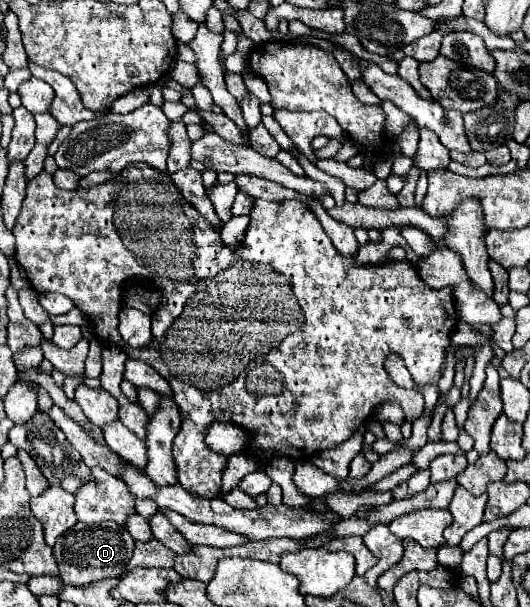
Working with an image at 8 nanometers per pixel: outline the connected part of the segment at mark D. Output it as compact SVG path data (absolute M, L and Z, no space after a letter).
M77 522L73 530L67 530L65 534L61 534L61 538L57 538L53 554L59 564L63 582L71 586L85 586L89 582L121 574L123 566L129 562L133 554L133 546L135 542L131 534L123 526L117 526L115 522L103 522L101 526L85 526L83 522Z

